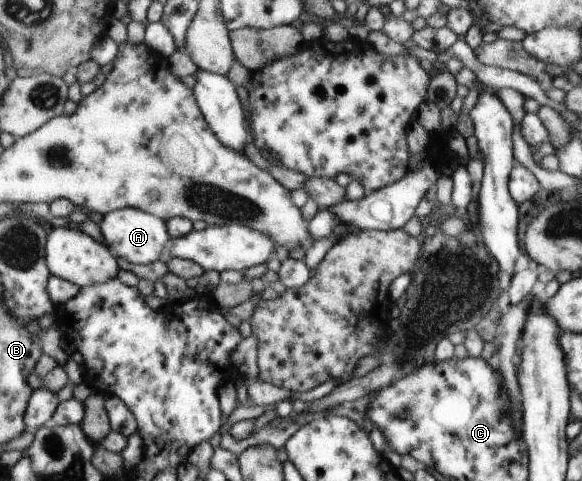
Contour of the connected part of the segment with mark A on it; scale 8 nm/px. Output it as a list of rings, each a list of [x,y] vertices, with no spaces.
[[[138,208],[114,210],[103,216],[100,225],[101,232],[105,236],[105,243],[116,254],[116,257],[128,260],[133,264],[148,265],[157,262],[161,258],[163,250],[167,248],[167,242],[172,240],[168,221]]]

